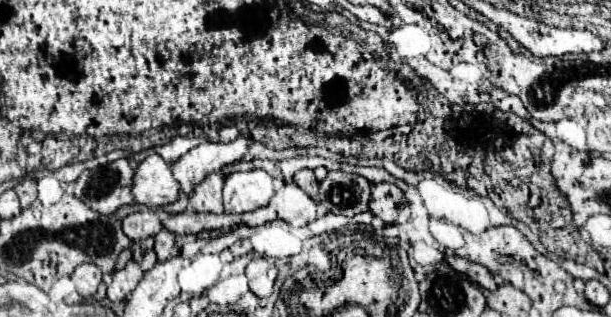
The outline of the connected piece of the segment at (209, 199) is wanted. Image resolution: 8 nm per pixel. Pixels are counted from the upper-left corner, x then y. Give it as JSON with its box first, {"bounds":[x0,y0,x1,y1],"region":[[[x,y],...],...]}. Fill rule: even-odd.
{"bounds":[189,172,225,214],"region":[[[213,172],[213,174],[207,174],[207,178],[199,186],[195,186],[195,190],[189,196],[195,212],[223,214],[223,198],[221,198],[223,180],[225,176],[221,172]]]}

